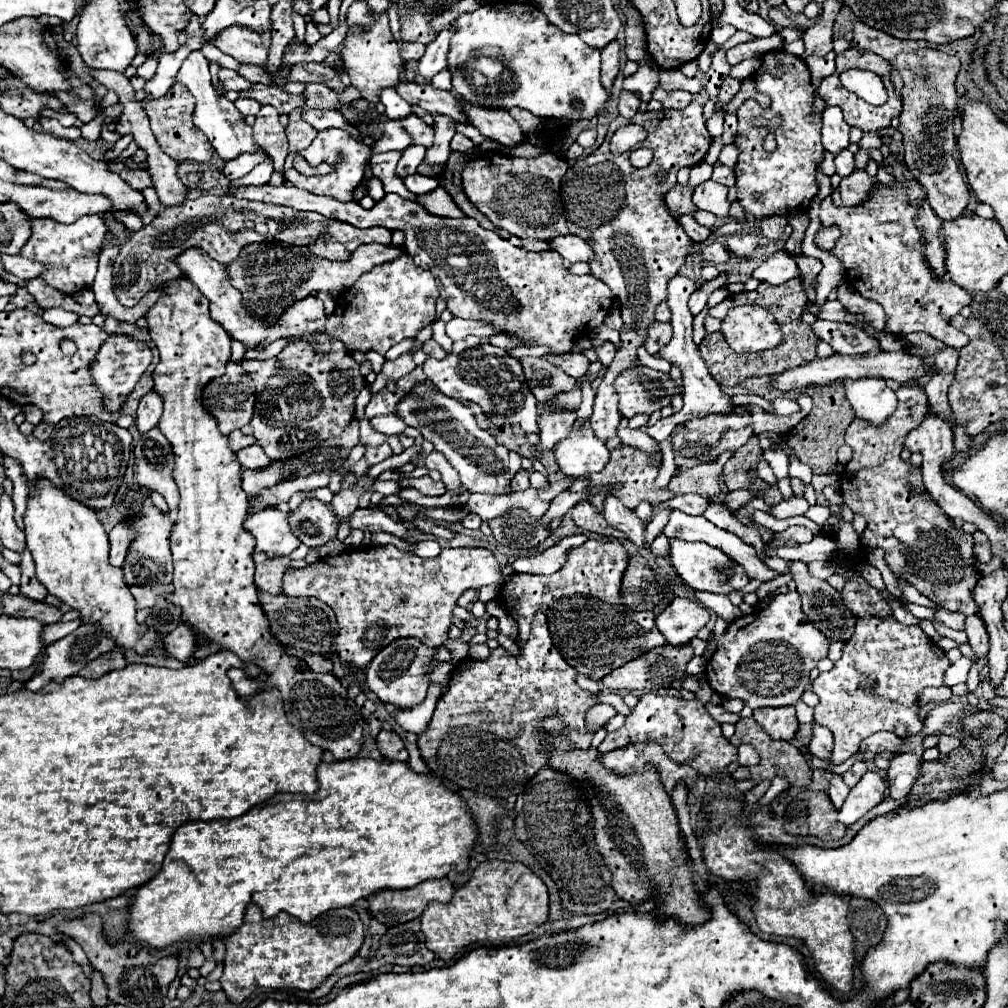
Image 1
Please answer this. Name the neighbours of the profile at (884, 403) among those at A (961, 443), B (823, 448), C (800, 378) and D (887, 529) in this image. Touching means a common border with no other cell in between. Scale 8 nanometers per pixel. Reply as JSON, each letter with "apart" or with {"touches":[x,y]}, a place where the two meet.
{"A":"apart","B":{"touches":[848,400]},"C":{"touches":[865,377]},"D":{"touches":[883,420]}}

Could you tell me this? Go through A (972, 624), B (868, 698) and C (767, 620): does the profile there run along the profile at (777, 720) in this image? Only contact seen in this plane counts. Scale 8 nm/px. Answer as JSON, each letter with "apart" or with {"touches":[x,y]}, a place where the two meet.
{"A":"apart","B":"apart","C":{"touches":[773,706]}}

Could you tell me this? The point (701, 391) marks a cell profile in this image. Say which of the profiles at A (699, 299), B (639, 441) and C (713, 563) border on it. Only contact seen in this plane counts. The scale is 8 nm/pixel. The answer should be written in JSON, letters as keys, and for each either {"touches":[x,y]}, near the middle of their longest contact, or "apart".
{"A":{"touches":[688,300]},"B":{"touches":[652,436]},"C":"apart"}

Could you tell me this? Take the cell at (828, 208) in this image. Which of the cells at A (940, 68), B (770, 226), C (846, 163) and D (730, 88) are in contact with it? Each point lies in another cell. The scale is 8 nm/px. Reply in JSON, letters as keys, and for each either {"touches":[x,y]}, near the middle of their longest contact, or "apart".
{"A":{"touches":[921,186]},"B":"apart","C":"apart","D":"apart"}

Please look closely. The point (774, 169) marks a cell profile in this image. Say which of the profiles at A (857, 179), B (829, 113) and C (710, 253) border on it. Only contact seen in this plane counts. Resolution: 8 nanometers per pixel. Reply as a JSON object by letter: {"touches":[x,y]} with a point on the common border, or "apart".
{"A":"apart","B":{"touches":[820,132]},"C":"apart"}

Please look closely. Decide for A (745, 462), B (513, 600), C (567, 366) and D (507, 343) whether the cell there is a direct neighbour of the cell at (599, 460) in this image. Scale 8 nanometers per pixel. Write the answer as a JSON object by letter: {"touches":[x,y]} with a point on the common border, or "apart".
{"A":"apart","B":"apart","C":"apart","D":"apart"}

